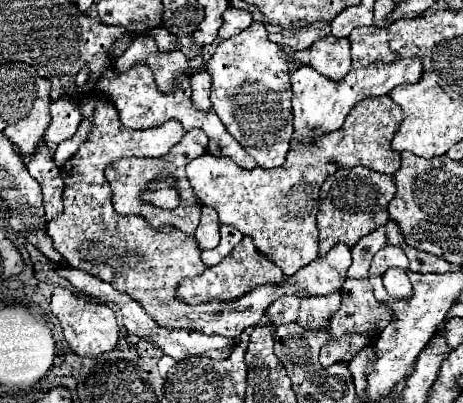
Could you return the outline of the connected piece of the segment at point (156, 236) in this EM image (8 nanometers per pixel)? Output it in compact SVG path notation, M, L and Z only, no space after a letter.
M97 101L95 103L95 127L89 135L89 141L85 141L79 151L59 169L61 179L65 183L63 187L63 215L51 219L47 223L47 233L53 239L55 249L67 259L67 263L75 269L83 269L87 273L91 273L93 277L111 283L117 291L129 293L135 301L139 301L143 305L143 309L161 325L167 329L191 329L191 331L199 331L205 335L221 335L221 337L239 337L239 333L249 327L249 325L257 325L263 317L263 313L267 311L267 307L279 299L281 295L297 295L297 297L307 297L307 295L329 295L333 291L339 291L347 269L351 265L351 249L343 243L337 243L325 257L317 257L315 261L311 261L307 267L301 267L295 275L285 277L281 283L277 283L275 287L271 285L263 285L263 287L255 287L255 291L249 291L249 295L241 295L239 299L233 299L231 303L201 303L201 305L189 305L183 299L177 297L177 285L187 279L187 277L195 277L201 271L207 269L207 265L201 261L201 249L197 247L193 237L185 237L181 231L173 231L173 229L161 229L155 231L151 225L147 225L147 221L143 217L121 217L119 213L115 213L113 205L111 205L111 191L103 175L105 167L119 159L119 157L163 157L173 145L179 143L179 139L183 137L185 129L181 127L179 121L167 121L163 125L151 127L151 129L131 129L125 127L119 119L119 113L115 109L113 103L105 103L105 101Z

